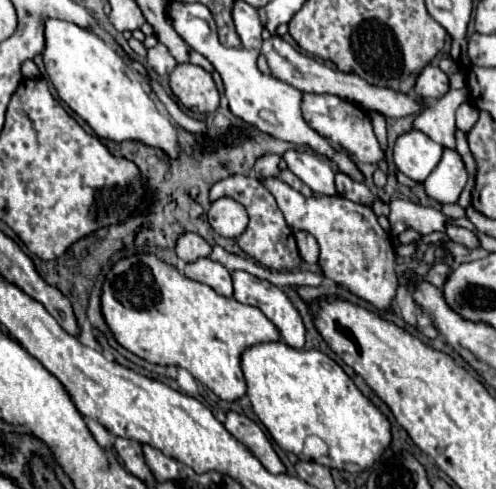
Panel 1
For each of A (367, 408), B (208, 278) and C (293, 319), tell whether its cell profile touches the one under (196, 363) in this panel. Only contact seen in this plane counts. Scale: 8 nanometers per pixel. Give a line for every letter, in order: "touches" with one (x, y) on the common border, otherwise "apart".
A: touches (241, 362)
B: touches (205, 285)
C: touches (262, 312)

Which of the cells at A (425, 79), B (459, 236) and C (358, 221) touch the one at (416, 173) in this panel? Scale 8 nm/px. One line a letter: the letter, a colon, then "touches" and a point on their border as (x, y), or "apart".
A: apart
B: apart
C: apart

